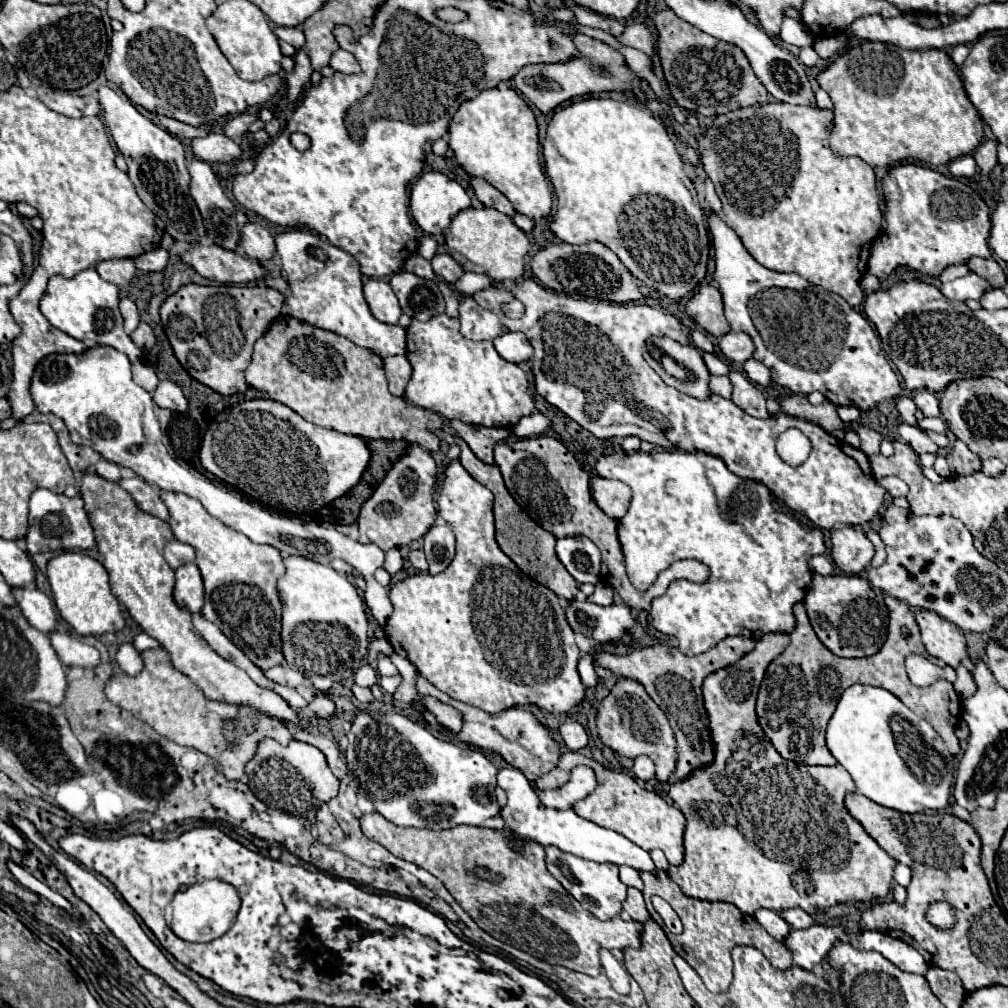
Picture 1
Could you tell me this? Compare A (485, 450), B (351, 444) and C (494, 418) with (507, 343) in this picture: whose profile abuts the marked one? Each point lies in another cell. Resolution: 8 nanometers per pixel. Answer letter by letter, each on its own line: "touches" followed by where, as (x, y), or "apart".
A: apart
B: apart
C: touches (502, 356)

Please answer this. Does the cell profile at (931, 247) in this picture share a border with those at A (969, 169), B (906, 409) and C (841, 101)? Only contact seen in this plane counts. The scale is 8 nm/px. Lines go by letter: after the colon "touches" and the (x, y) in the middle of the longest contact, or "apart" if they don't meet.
A: touches (958, 177)
B: apart
C: touches (900, 162)

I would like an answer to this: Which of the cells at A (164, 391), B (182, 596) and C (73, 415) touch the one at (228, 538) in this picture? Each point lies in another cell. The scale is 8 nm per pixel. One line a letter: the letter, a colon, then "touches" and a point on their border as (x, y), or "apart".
A: apart
B: touches (203, 584)
C: touches (221, 520)

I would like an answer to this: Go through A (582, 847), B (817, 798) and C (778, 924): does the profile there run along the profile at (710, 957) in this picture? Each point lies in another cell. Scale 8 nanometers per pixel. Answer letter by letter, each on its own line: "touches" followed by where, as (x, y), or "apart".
A: touches (650, 872)
B: touches (706, 900)
C: touches (767, 931)

